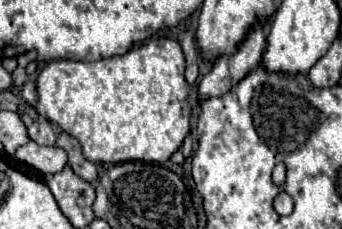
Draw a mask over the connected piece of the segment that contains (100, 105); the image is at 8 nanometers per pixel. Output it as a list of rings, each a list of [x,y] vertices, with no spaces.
[[[150,38],[124,56],[98,62],[52,60],[36,81],[36,111],[78,138],[86,160],[116,164],[144,160],[162,164],[190,132],[184,54],[176,40]]]

